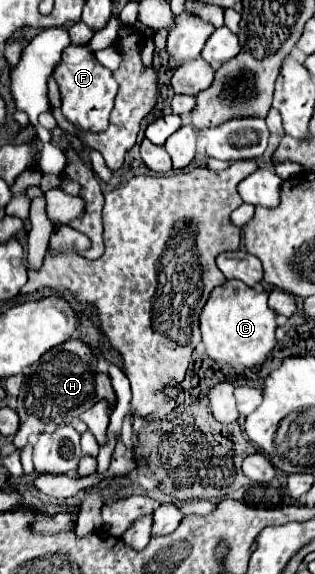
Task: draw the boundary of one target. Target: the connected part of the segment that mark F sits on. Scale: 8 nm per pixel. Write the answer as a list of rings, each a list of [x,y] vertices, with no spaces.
[[[69,44],[61,54],[61,62],[53,70],[53,78],[59,84],[63,116],[81,132],[105,132],[117,94],[117,82],[111,70],[97,62],[93,50],[87,44]]]

